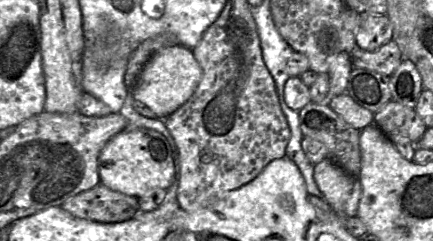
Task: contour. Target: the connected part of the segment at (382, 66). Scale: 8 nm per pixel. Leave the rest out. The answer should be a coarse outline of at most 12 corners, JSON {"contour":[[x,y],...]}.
{"contour":[[393,38],[375,50],[356,45],[357,66],[388,76],[402,60]]}

